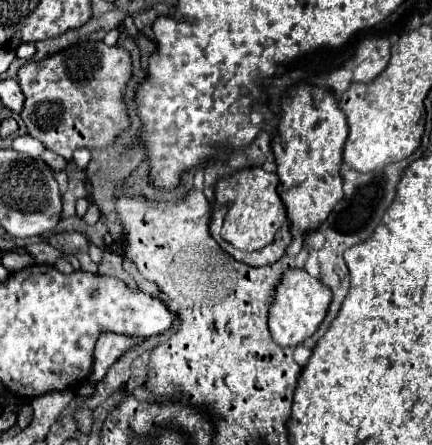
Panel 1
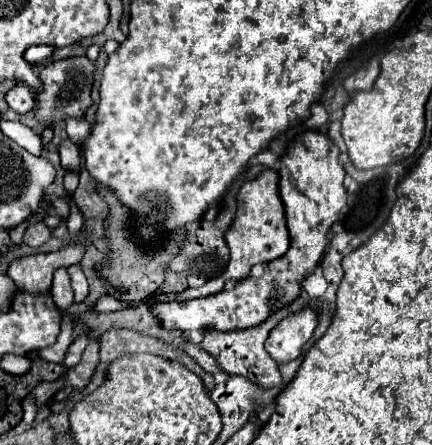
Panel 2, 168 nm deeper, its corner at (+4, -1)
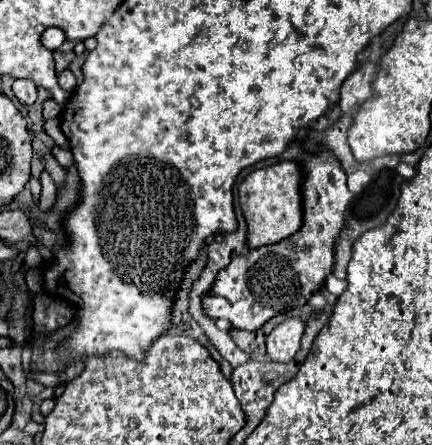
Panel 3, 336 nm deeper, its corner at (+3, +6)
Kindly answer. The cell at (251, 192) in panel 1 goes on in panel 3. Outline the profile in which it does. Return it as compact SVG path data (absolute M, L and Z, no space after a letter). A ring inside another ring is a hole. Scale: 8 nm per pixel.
M277 162L251 172L239 186L239 204L247 222L247 250L277 244L301 228L301 170L295 162Z

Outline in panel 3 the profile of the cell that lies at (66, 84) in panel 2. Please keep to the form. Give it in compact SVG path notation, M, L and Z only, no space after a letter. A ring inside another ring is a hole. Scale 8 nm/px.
M65 68L65 70L59 74L59 86L61 86L63 90L67 90L67 92L73 92L73 90L75 90L77 78L75 78L75 74L73 74L69 68Z

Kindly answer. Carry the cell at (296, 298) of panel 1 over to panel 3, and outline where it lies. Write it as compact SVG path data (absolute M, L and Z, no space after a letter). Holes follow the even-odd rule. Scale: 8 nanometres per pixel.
M287 318L267 338L267 356L275 362L289 362L301 344L305 322L301 318Z

